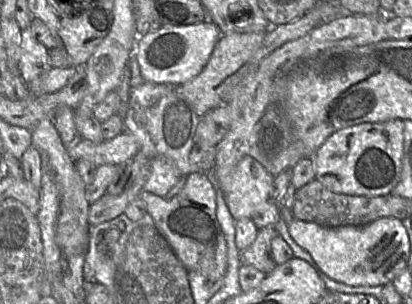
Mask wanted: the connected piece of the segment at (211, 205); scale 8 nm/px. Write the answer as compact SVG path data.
M193 172L184 188L171 200L143 191L141 199L154 220L157 230L167 240L187 271L196 271L211 281L224 278L227 264L227 241L217 219L214 186L203 172Z

